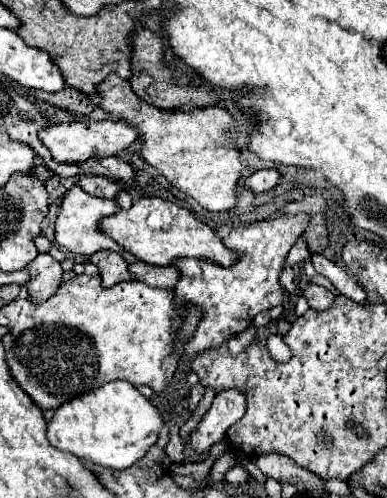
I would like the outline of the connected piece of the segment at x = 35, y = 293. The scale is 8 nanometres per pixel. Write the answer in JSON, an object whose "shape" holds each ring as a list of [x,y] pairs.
{"shape":[[[38,254],[36,260],[28,266],[32,278],[26,282],[28,298],[36,304],[46,302],[60,286],[62,268],[50,254]]]}

